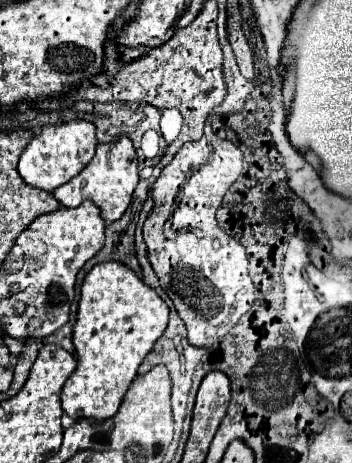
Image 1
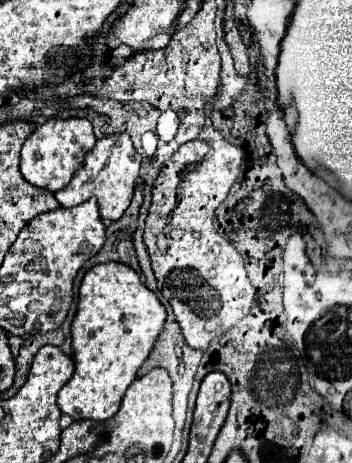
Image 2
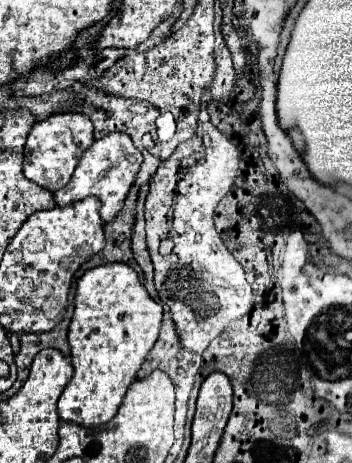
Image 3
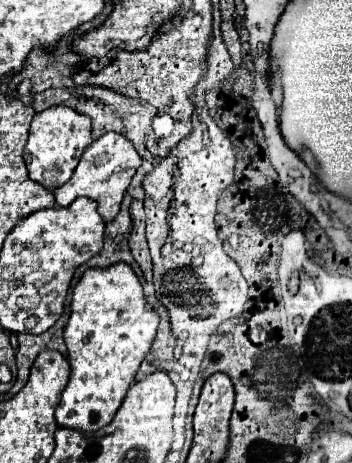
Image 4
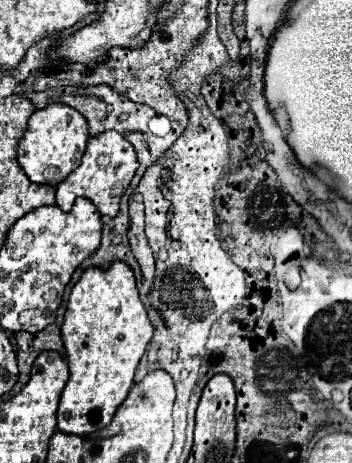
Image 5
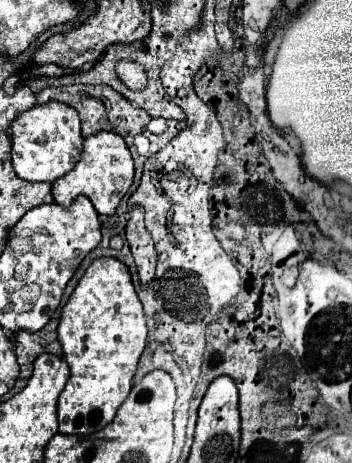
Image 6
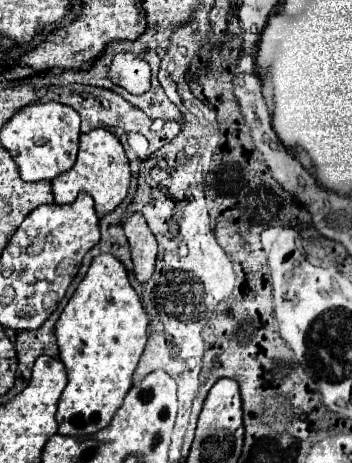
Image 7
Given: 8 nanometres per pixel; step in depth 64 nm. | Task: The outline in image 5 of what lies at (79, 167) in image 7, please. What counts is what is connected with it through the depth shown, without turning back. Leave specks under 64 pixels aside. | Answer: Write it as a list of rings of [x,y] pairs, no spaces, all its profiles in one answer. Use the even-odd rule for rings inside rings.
[[[102,132],[100,136],[92,136],[92,138],[88,138],[88,146],[86,146],[80,166],[66,180],[62,180],[56,186],[56,204],[64,212],[68,212],[72,208],[74,200],[78,196],[84,196],[94,202],[94,206],[98,208],[98,212],[102,216],[116,216],[120,198],[126,192],[126,188],[130,186],[136,168],[138,168],[136,152],[124,136],[120,136],[116,132]]]

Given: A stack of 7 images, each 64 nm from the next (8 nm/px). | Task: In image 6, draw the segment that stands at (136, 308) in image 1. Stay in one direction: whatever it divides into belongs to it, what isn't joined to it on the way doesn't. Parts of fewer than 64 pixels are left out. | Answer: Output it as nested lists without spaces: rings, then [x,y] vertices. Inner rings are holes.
[[[96,258],[66,302],[58,342],[70,366],[70,378],[58,398],[60,434],[92,434],[108,426],[132,390],[132,376],[148,338],[146,316],[128,268],[116,258]]]

